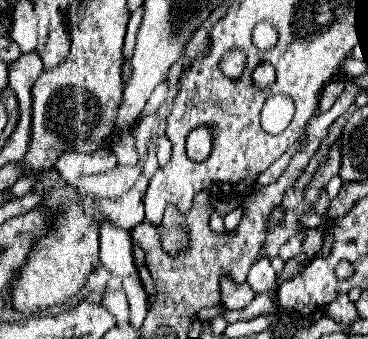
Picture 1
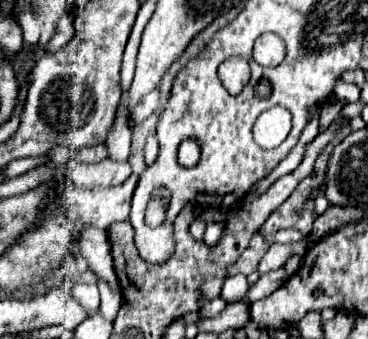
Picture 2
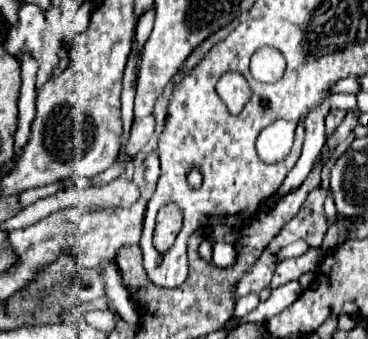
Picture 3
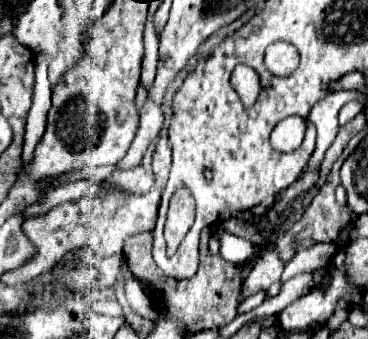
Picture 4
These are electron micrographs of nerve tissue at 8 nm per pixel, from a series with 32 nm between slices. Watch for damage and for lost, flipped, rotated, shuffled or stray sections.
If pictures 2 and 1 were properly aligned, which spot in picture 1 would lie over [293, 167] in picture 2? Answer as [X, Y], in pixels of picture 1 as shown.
[304, 149]

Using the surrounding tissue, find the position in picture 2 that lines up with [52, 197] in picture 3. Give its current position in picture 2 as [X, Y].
[46, 168]

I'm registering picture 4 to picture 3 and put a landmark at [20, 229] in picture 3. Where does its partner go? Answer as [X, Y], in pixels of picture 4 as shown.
[31, 218]

